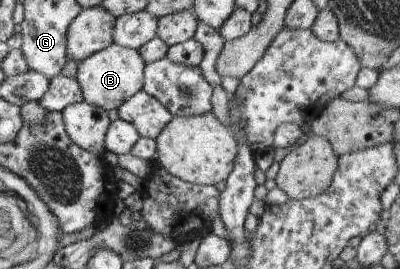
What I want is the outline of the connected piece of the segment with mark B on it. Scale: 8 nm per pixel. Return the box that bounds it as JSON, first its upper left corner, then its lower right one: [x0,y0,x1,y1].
[75,42,146,111]

